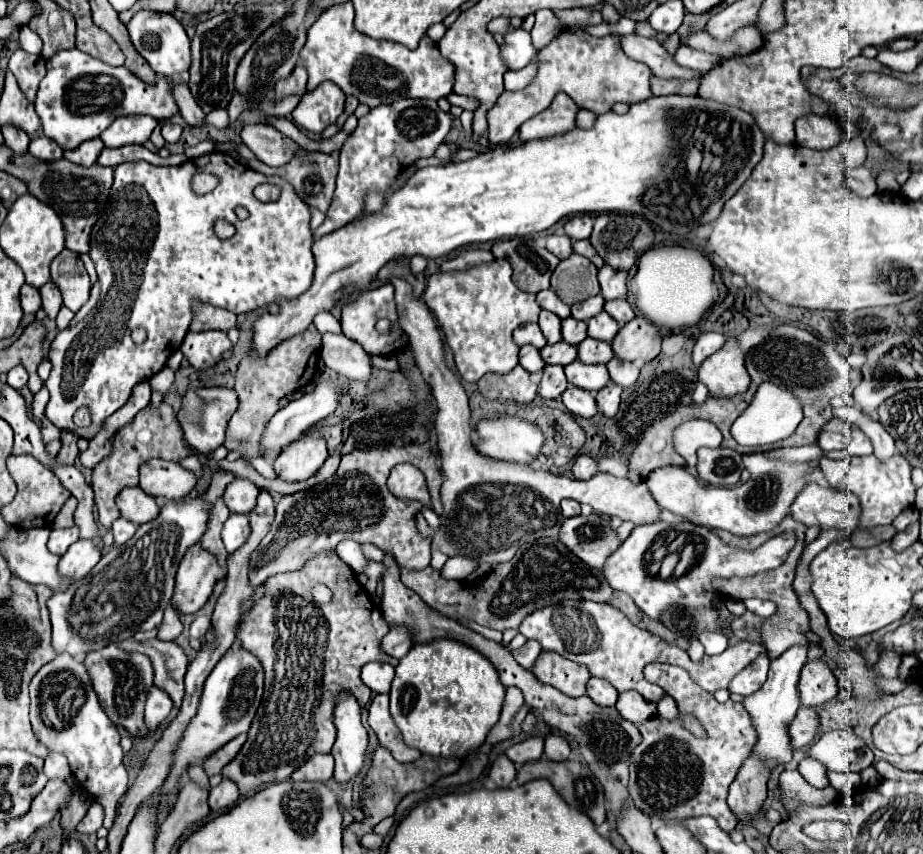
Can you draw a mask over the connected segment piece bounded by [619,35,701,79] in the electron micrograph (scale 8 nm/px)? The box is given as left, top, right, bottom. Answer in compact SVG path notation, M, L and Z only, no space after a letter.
M625 35L619 41L623 53L629 59L641 61L651 67L653 75L663 77L663 79L691 79L691 77L701 77L701 73L695 73L691 69L679 67L673 61L673 55L669 55L659 41L647 39L641 35Z

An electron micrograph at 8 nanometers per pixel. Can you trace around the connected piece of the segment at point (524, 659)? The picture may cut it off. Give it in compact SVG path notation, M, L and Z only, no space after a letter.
M527 641L521 649L513 651L513 657L519 661L523 669L533 669L539 653L541 653L541 645L537 641Z

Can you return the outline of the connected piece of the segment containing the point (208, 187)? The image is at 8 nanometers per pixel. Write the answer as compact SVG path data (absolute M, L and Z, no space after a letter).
M198 172L196 173L191 181L191 187L197 195L205 195L217 187L219 180L214 175Z

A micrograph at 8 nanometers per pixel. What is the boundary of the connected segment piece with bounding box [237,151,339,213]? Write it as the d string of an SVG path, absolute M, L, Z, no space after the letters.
M315 151L315 153L311 153L311 157L293 157L287 165L283 165L283 167L267 167L265 163L261 163L261 161L257 161L257 159L253 159L253 161L247 161L247 159L243 159L243 157L237 157L241 163L247 163L251 169L255 169L255 171L261 171L261 173L265 173L265 175L279 175L279 177L283 177L283 179L287 179L293 187L295 187L295 191L297 191L297 195L309 205L309 207L313 207L313 209L319 209L321 213L325 213L327 209L329 209L329 205L331 205L331 197L333 197L333 193L335 193L335 177L337 177L337 161L339 161L339 153L335 151L335 153L319 153L319 151Z

